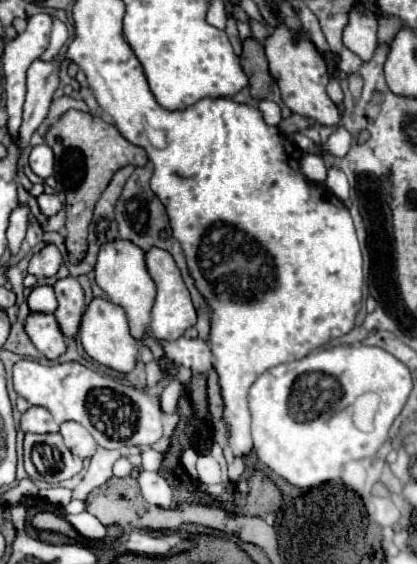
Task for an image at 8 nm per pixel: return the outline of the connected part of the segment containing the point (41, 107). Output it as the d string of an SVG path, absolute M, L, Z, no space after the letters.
M58 56L50 62L36 58L28 68L28 94L18 136L20 146L28 144L32 132L44 122L48 114L48 106L54 96L54 72L58 72Z

